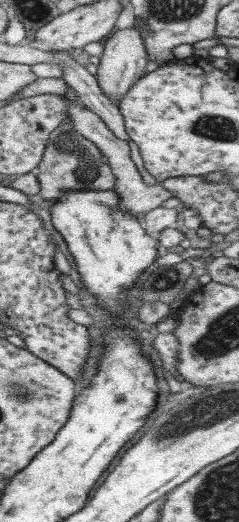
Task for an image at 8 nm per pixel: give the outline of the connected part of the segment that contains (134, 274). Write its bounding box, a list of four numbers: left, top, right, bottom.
[50,189,162,314]

